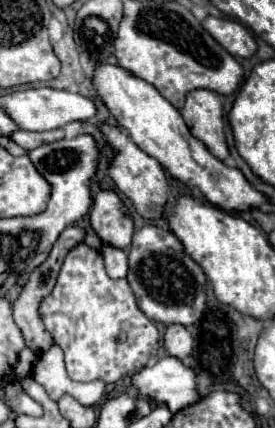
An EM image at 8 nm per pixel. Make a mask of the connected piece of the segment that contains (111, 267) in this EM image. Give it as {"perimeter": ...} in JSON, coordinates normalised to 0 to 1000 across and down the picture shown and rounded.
{"perimeter":[[[371,572],[364,582],[378,614],[385,614],[385,633],[400,647],[451,647],[458,643],[458,619],[465,619],[465,600],[444,582],[407,577],[407,572]]]}

